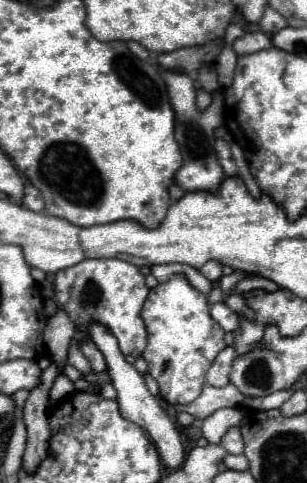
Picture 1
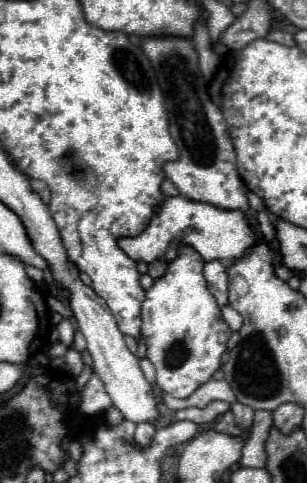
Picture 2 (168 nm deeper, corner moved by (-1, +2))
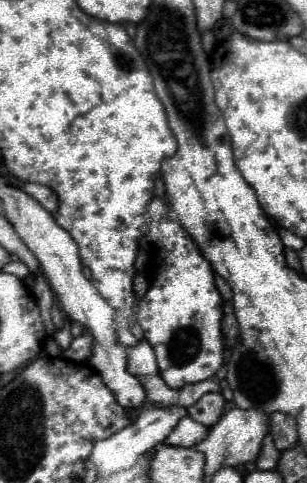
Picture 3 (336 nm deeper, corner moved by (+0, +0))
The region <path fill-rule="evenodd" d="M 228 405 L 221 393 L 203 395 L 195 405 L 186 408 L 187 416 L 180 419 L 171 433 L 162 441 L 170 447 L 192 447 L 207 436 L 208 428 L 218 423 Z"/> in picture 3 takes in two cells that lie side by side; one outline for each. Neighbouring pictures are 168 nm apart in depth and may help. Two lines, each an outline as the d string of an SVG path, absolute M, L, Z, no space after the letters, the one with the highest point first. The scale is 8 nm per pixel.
M221 393L203 395L195 405L186 408L187 416L205 427L211 428L213 424L226 412L228 405Z
M186 416L177 422L176 427L172 429L162 443L170 445L170 447L194 448L199 441L207 436L207 432L208 427Z

